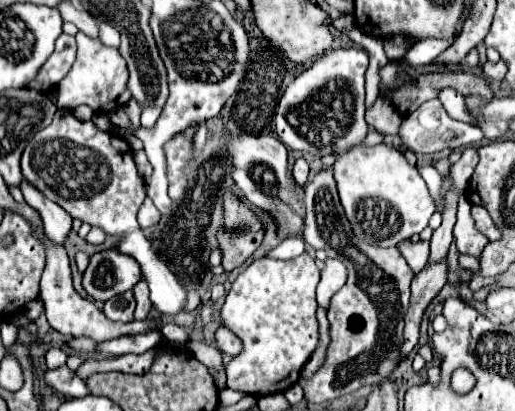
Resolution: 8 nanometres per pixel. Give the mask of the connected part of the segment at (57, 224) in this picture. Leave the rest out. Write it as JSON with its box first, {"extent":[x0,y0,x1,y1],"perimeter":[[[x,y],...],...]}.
{"extent":[19,179,71,245],"perimeter":[[[27,179],[21,181],[19,185],[23,199],[41,213],[43,217],[43,225],[45,225],[45,235],[53,241],[63,245],[67,239],[67,233],[71,231],[71,215],[67,215],[63,211],[63,207],[55,205],[51,199],[43,197],[43,193],[39,193],[39,189],[35,189]]]}

